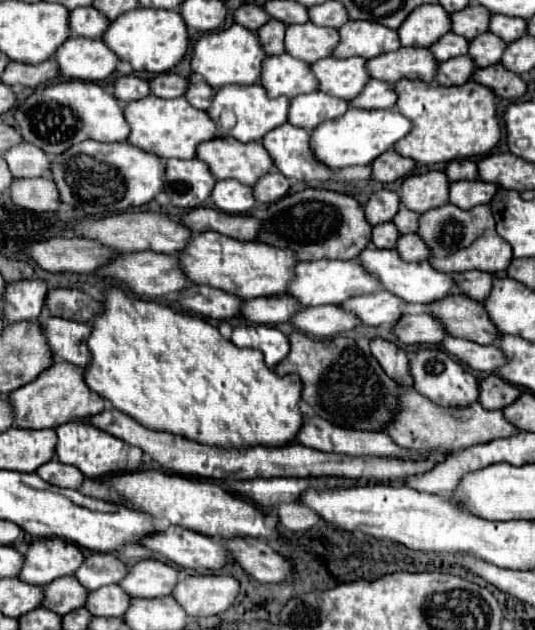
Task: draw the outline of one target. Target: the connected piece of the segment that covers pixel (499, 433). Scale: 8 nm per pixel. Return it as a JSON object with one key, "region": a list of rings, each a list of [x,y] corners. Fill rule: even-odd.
{"region":[[[399,388],[399,408],[393,418],[385,424],[383,432],[391,440],[409,450],[429,450],[429,448],[449,448],[449,452],[471,448],[475,444],[485,444],[497,438],[505,438],[517,432],[509,422],[503,420],[501,410],[485,410],[479,402],[469,404],[467,408],[459,406],[439,406],[429,398],[421,396],[415,388]]]}

